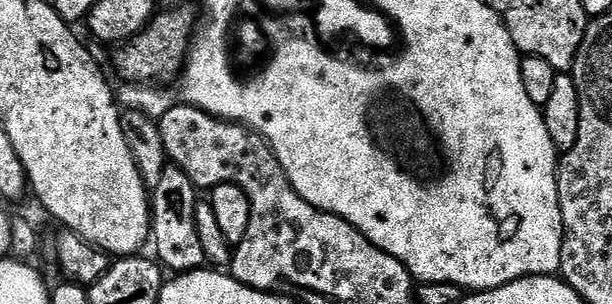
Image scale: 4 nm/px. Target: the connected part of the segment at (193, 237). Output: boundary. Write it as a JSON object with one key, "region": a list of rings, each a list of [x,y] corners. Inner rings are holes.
{"region":[[[166,167],[163,179],[151,189],[151,245],[157,248],[156,260],[170,274],[180,275],[202,268],[206,264],[203,247],[199,243],[199,231],[195,227],[195,211],[199,200],[199,190],[181,169]],[[169,268],[169,269],[168,269]]]}

